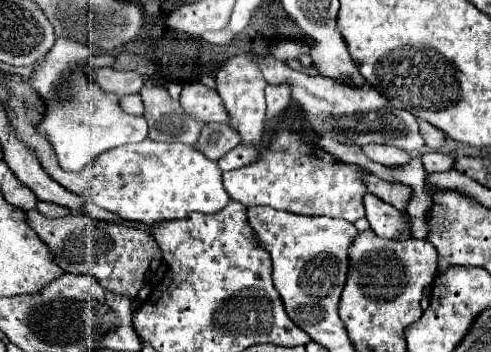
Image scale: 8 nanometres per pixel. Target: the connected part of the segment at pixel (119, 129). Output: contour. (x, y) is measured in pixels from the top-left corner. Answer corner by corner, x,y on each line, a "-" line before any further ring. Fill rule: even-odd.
57,37
53,49
45,55
45,59
39,61
29,77
31,89
39,93
45,103
45,113
37,129
53,145
59,165
65,171
73,173
83,171
83,167
93,163
107,149
127,143
141,143
143,139
147,139
145,117
125,113
119,105
119,97
99,89
97,83
91,83
87,79
83,67
93,53
95,47
91,45
85,45
71,37

